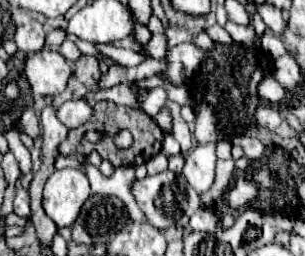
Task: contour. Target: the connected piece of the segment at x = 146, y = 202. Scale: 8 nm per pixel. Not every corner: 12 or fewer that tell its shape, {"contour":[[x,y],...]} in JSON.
{"contour":[[172,171],[132,183],[158,229],[186,227],[198,193]]}

